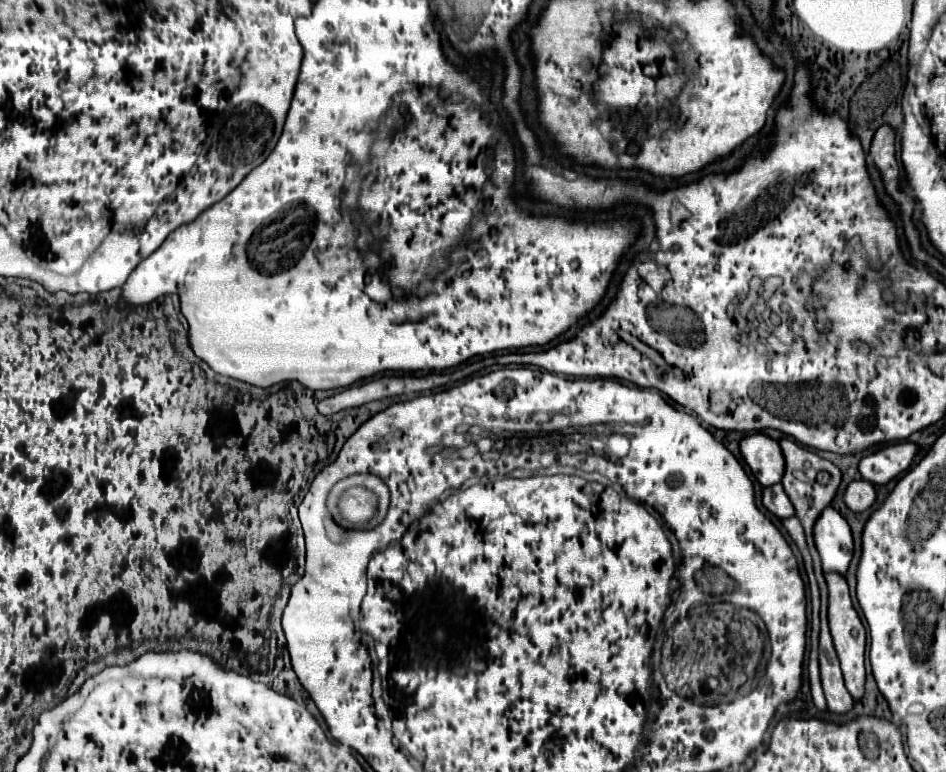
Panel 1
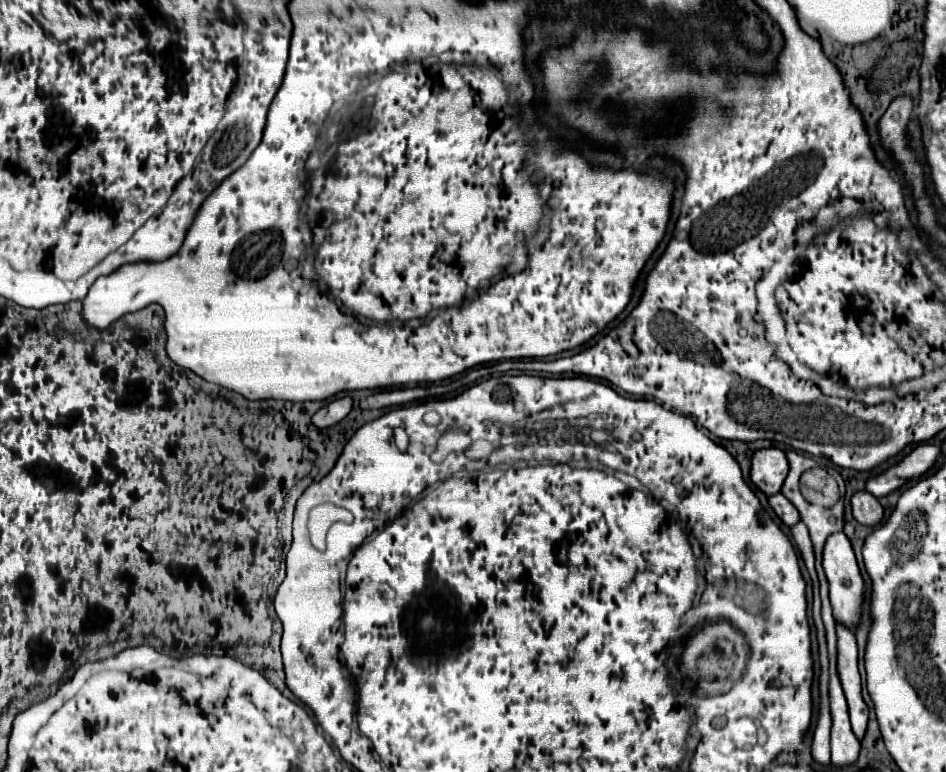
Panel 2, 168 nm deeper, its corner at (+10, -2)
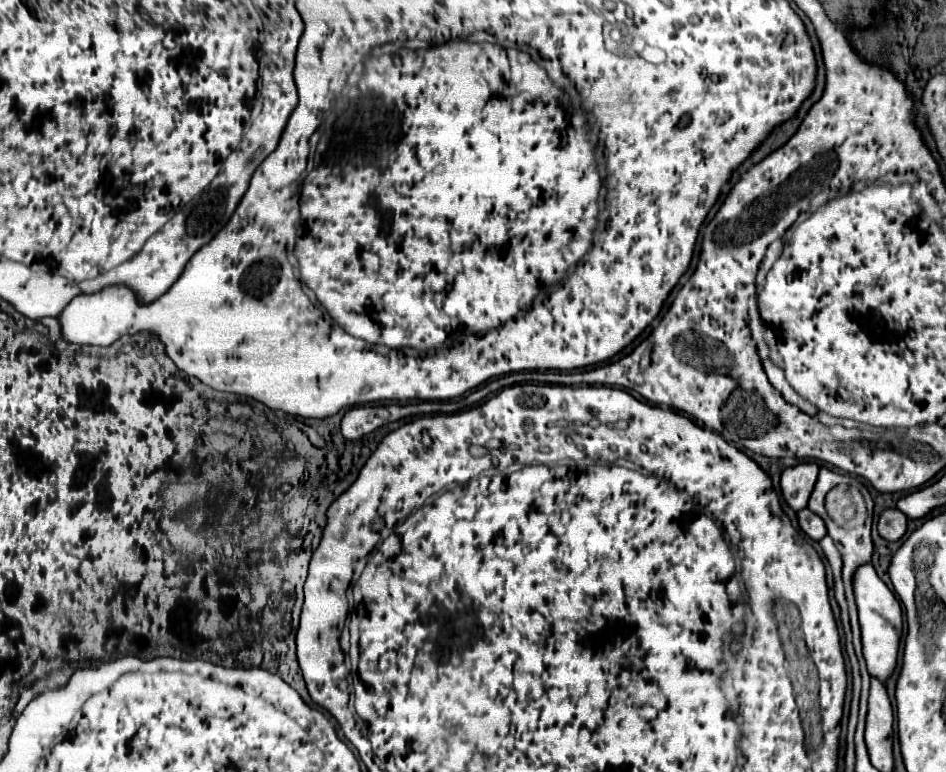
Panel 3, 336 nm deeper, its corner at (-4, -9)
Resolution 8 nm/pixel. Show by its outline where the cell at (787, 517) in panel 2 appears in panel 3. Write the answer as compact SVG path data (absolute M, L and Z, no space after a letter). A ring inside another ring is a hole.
M803 509L803 511L797 513L797 517L799 517L801 529L803 529L813 541L821 541L821 539L827 535L827 527L825 527L823 519L821 519L819 515L815 515L813 511Z

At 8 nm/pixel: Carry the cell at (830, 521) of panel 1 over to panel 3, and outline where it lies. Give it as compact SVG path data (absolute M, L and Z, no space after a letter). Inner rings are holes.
M863 565L855 573L853 583L855 583L855 601L857 601L857 609L859 609L859 623L861 623L863 655L865 655L871 677L885 683L897 667L899 641L901 641L901 633L903 633L901 605L895 599L895 595L887 589L887 585L877 577L877 573L871 565Z

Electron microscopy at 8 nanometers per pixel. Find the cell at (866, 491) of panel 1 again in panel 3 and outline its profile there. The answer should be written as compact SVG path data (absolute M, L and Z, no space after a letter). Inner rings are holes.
M885 509L879 517L879 535L887 541L899 541L907 531L907 517L899 509Z

